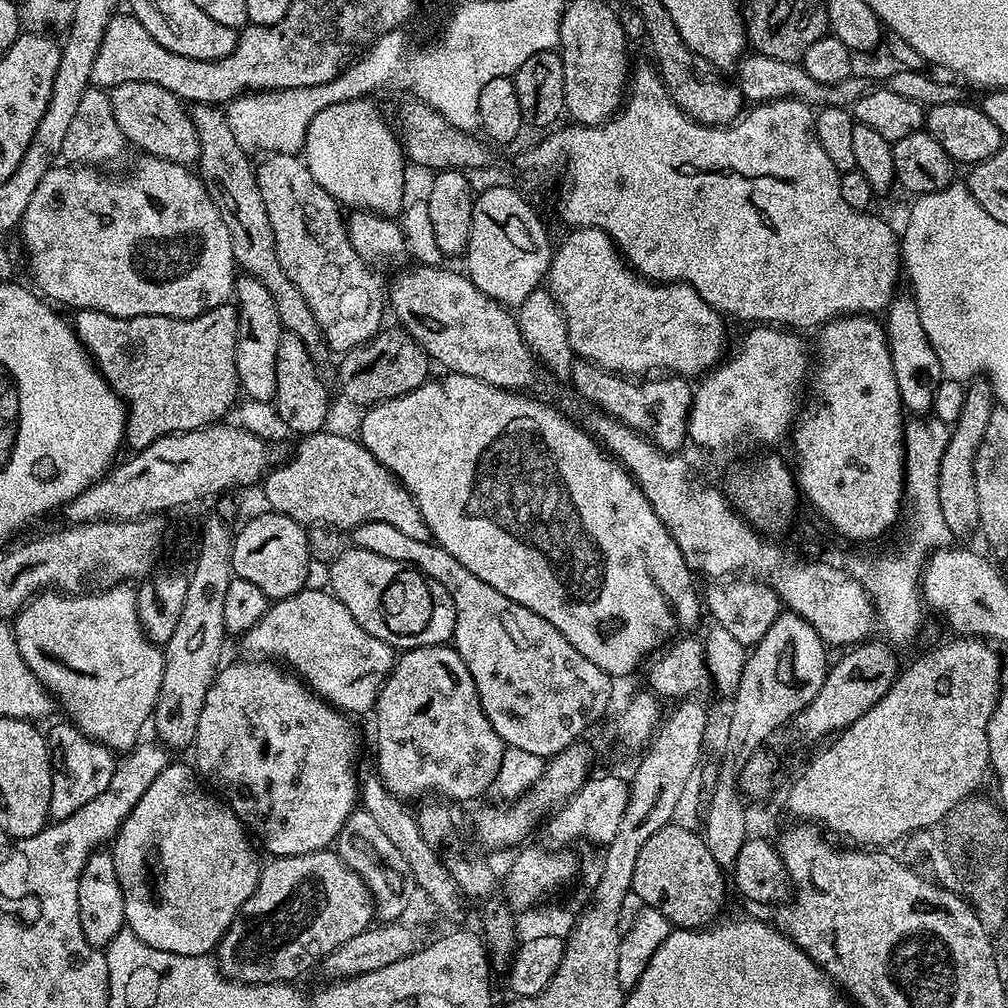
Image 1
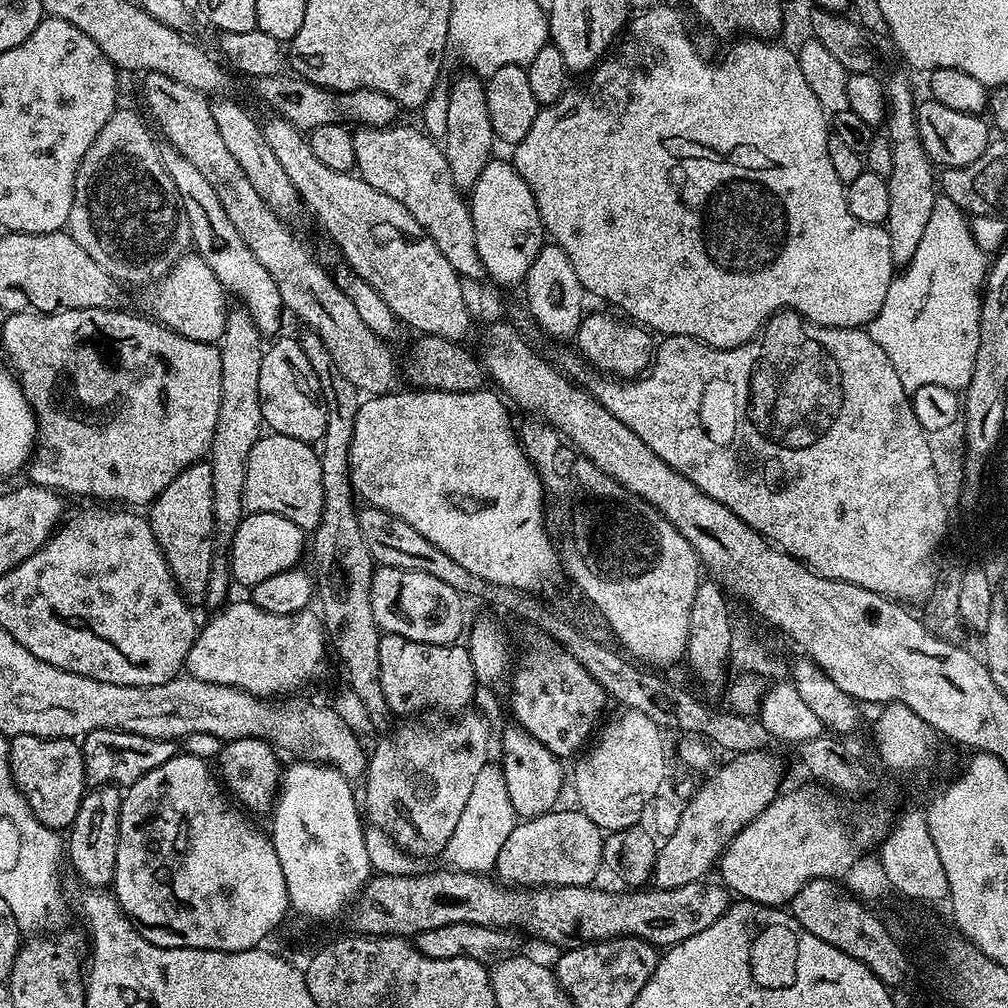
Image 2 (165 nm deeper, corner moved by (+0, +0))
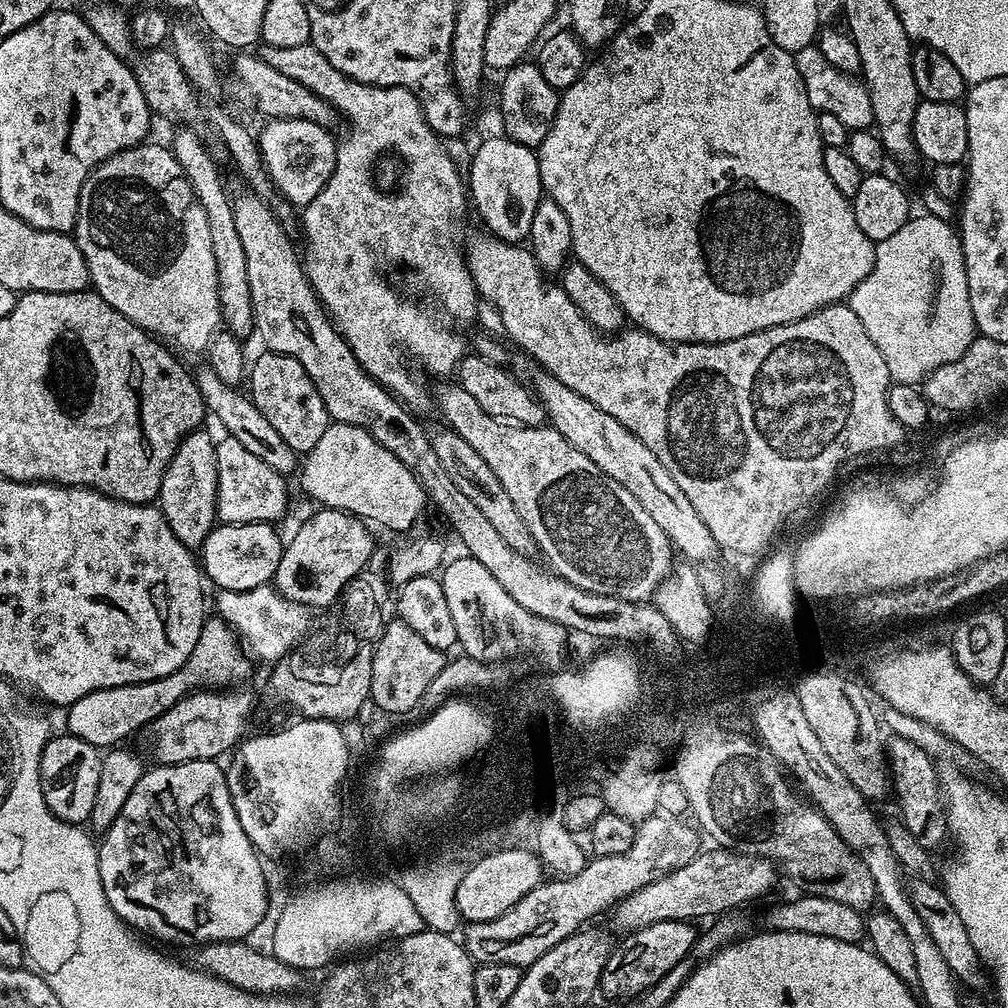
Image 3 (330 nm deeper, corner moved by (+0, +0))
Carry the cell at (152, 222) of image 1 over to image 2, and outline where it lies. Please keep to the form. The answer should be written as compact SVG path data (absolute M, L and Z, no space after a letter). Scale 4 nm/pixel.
M184 255L157 288L160 289L152 296L151 315L164 327L203 344L216 344L222 338L230 300L218 278L214 278L214 270L200 256Z

